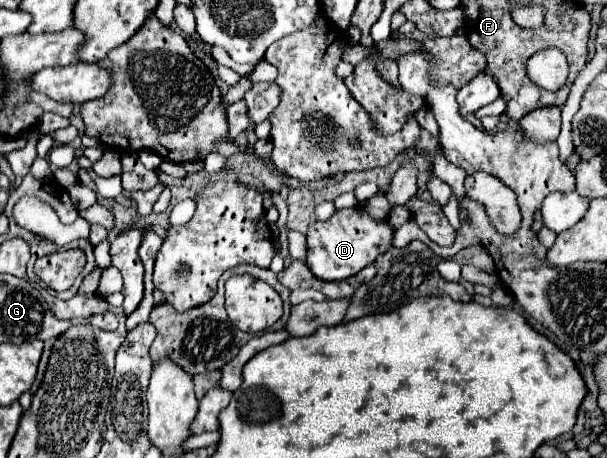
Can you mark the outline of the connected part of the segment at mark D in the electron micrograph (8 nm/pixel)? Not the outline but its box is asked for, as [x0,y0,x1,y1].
[306,208,392,282]

